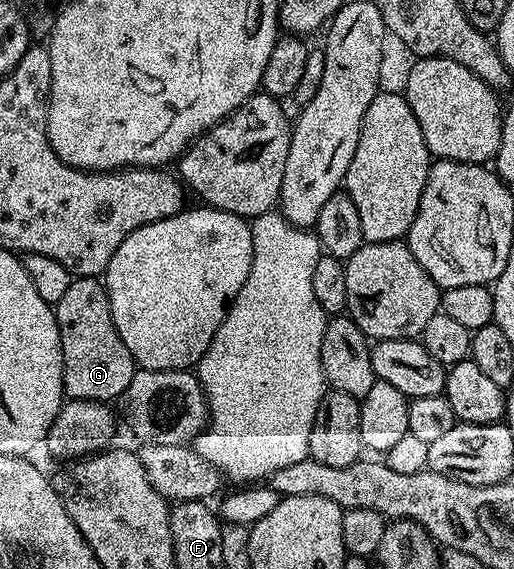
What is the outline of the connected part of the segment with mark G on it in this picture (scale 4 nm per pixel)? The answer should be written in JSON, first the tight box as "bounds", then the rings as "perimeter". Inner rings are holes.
{"bounds":[55,276,135,403],"perimeter":[[[74,276],[71,287],[55,307],[55,328],[61,340],[61,383],[70,398],[113,403],[124,395],[133,378],[135,362],[127,343],[115,331],[104,280]]]}

